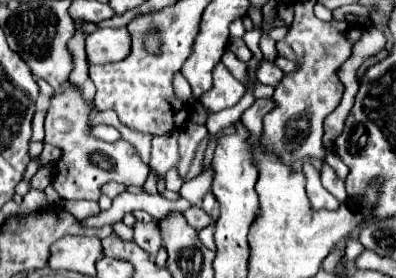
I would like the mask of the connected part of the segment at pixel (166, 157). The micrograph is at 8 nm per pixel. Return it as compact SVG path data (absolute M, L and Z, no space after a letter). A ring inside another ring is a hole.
M176 132L166 136L152 136L152 154L150 154L150 166L156 168L158 174L164 176L172 166L176 166L180 160L178 156L178 136ZM164 142L164 148L160 146Z

